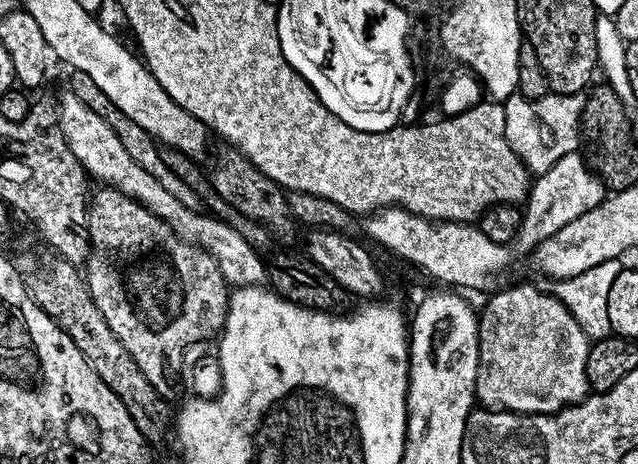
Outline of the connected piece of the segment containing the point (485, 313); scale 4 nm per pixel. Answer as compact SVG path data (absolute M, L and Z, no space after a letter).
M515 285L512 289L500 288L492 292L487 306L479 313L479 366L477 367L477 387L475 388L476 402L485 409L507 409L511 413L558 413L559 410L576 405L589 395L587 383L587 356L592 347L585 331L578 325L577 319L553 294L543 289L534 289L531 285Z

